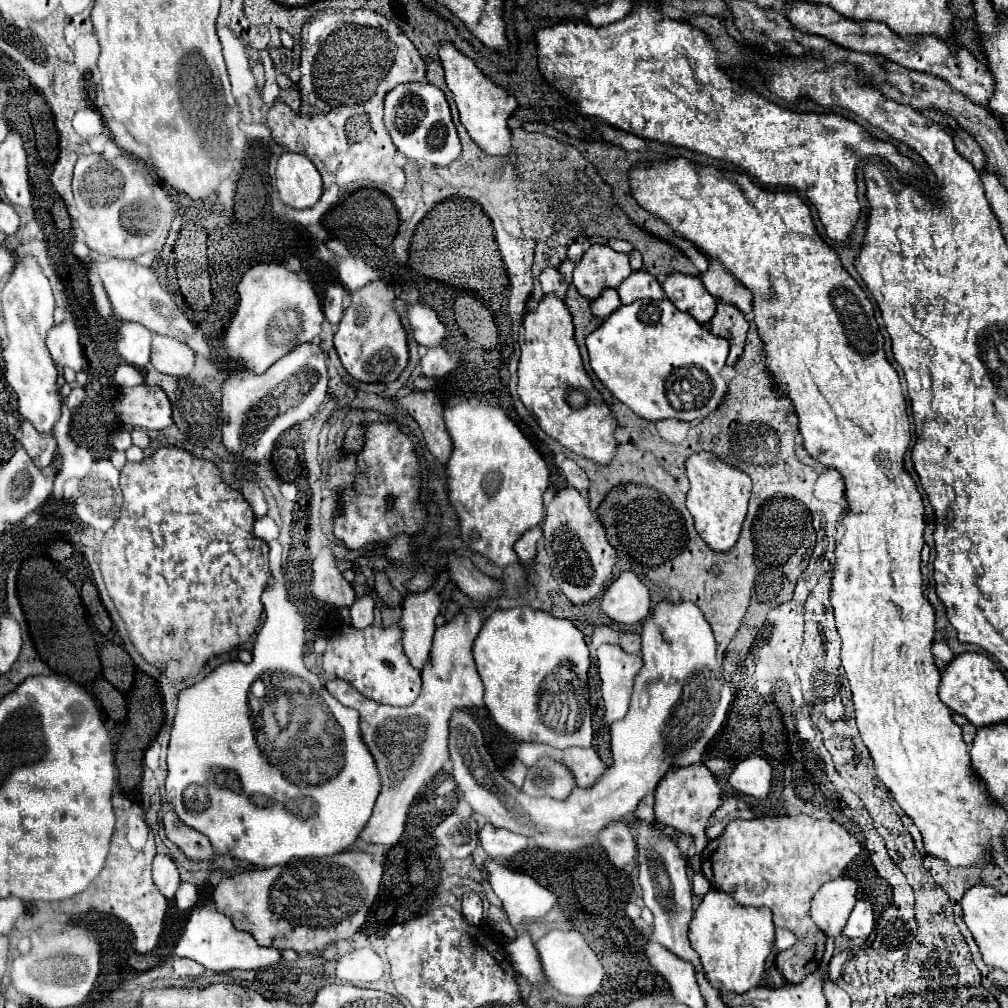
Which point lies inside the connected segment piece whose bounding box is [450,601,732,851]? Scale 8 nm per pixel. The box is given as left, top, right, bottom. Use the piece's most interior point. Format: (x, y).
(679, 702)

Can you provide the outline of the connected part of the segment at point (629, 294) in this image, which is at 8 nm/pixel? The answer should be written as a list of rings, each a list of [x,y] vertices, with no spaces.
[[[644,269],[632,271],[632,275],[628,279],[624,279],[624,283],[620,283],[620,287],[616,291],[624,305],[638,301],[638,299],[662,299],[664,297],[664,291],[662,291],[660,283],[656,281],[656,277]]]

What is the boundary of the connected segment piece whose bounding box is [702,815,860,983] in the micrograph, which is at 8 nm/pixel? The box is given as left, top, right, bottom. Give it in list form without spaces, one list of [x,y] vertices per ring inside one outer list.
[[[808,815],[796,817],[758,817],[752,821],[734,819],[726,825],[724,833],[712,839],[702,851],[702,871],[706,879],[720,891],[734,897],[740,905],[750,907],[768,907],[774,915],[774,925],[790,929],[798,941],[792,949],[776,955],[776,969],[782,973],[786,983],[802,983],[804,977],[814,973],[820,967],[826,935],[818,929],[818,925],[810,917],[810,901],[814,893],[834,877],[840,877],[844,867],[860,853],[860,843],[836,821],[828,819],[812,819]]]

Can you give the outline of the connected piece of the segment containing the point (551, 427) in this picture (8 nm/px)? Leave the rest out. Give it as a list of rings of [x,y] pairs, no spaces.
[[[544,295],[536,311],[524,315],[524,345],[518,363],[518,395],[538,425],[572,453],[610,463],[616,451],[616,419],[588,377],[574,341],[572,315],[564,299]]]

